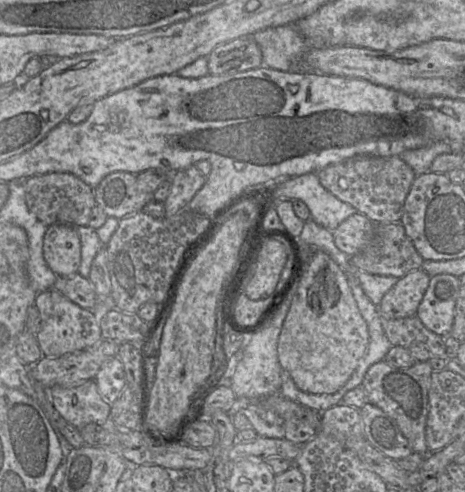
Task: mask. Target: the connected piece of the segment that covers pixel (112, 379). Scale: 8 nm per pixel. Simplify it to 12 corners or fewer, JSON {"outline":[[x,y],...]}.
{"outline":[[114,356],[94,377],[101,397],[113,403],[126,386],[123,363]]}

